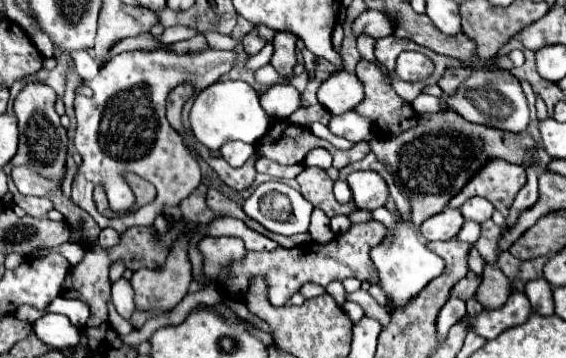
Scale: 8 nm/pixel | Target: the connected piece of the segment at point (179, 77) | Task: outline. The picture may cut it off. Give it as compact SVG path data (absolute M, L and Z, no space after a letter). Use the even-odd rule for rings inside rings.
M164 47L128 51L102 65L94 79L82 81L82 85L88 85L94 91L94 97L76 95L74 99L74 115L78 121L74 143L76 151L82 155L82 163L72 181L72 201L90 213L100 227L112 227L118 233L124 233L134 225L152 225L166 205L178 205L186 199L200 185L202 175L200 165L184 145L184 139L166 121L166 97L182 83L190 83L194 91L202 91L230 73L234 63L236 51L218 51L210 47L198 53L174 53ZM126 171L134 171L150 181L156 187L158 197L144 207L122 213L120 217L102 217L92 199L94 185L114 185L112 195L116 195L116 189L124 187L122 175Z

